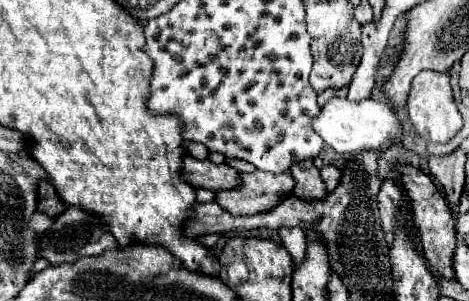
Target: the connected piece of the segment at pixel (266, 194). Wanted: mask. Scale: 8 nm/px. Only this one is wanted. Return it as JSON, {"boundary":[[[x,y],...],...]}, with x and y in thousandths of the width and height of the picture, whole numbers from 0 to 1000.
{"boundary":[[[546,565],[512,585],[512,618],[495,631],[461,638],[461,678],[486,698],[495,718],[529,718],[580,698],[597,671],[597,645],[623,638],[631,618],[623,578],[571,578]]]}

